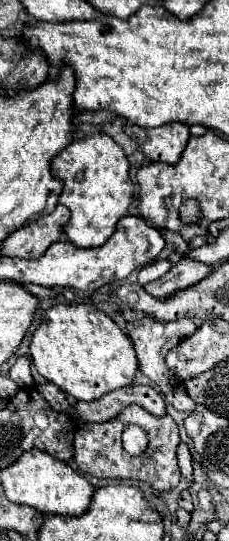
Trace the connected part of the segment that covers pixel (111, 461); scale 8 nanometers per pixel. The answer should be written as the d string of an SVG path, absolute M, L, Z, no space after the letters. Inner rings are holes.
M129 405L121 411L121 415L117 415L111 421L85 423L83 427L79 427L75 433L73 461L77 463L77 469L81 473L89 473L89 475L101 477L101 479L139 481L139 483L153 487L155 495L163 495L163 493L175 489L181 481L181 471L177 465L177 453L175 453L177 445L179 445L179 431L177 431L175 421L169 415L155 417L139 405ZM127 425L139 425L145 429L149 445L143 455L133 457L133 455L125 453L125 449L121 447L121 433L123 433L121 427L127 427Z

